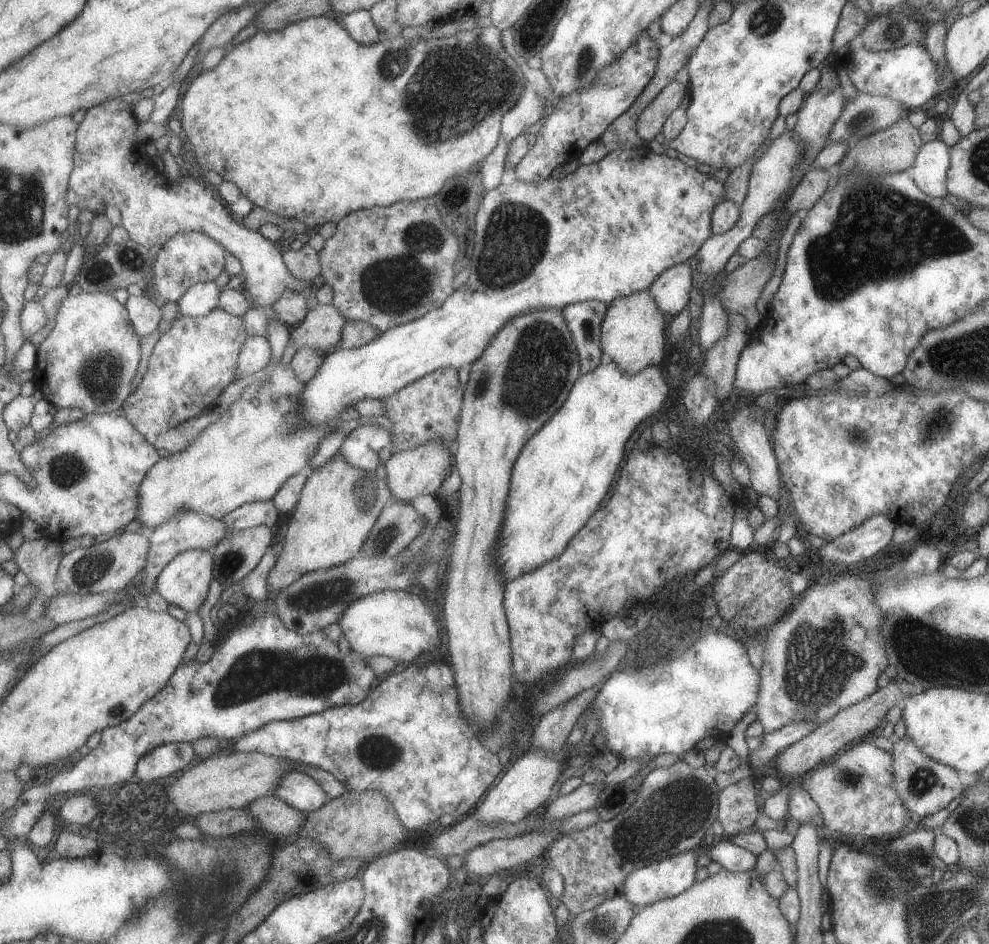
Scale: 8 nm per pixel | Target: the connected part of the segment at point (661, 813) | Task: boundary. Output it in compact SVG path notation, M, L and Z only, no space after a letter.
M677 760L668 768L653 769L645 775L639 788L639 796L621 814L613 818L607 817L585 830L577 830L557 839L545 861L557 868L566 880L566 893L562 902L571 916L577 917L581 912L593 910L603 901L623 895L624 882L637 868L695 848L705 834L710 832L710 826L717 818L719 793L720 789L715 785L713 774L708 769L692 768L684 760Z

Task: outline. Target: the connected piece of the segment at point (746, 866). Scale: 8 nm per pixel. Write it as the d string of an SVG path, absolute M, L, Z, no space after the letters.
M715 841L713 842L705 854L711 856L711 861L718 862L722 869L733 873L745 872L754 868L757 862L757 856L753 856L751 852L733 844L731 841Z

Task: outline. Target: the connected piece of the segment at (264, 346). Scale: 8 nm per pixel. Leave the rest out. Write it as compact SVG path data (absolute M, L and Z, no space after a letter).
M251 336L245 340L243 352L237 364L237 379L263 372L271 362L273 350L269 340L263 336Z

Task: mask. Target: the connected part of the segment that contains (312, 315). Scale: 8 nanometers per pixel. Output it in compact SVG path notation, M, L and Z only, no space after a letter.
M318 303L311 309L305 322L292 331L288 344L295 344L297 350L301 350L303 346L322 352L328 348L338 348L347 321L348 318L345 318L334 304L327 306Z

